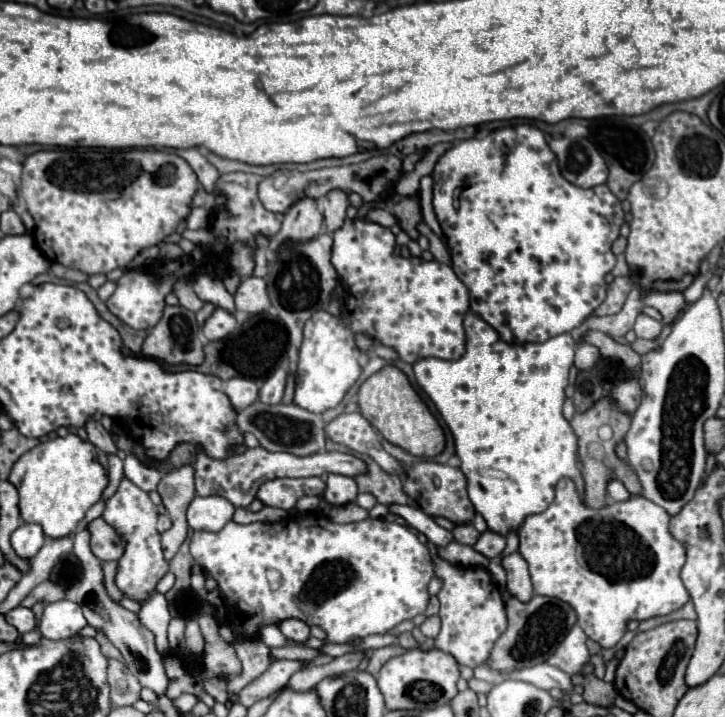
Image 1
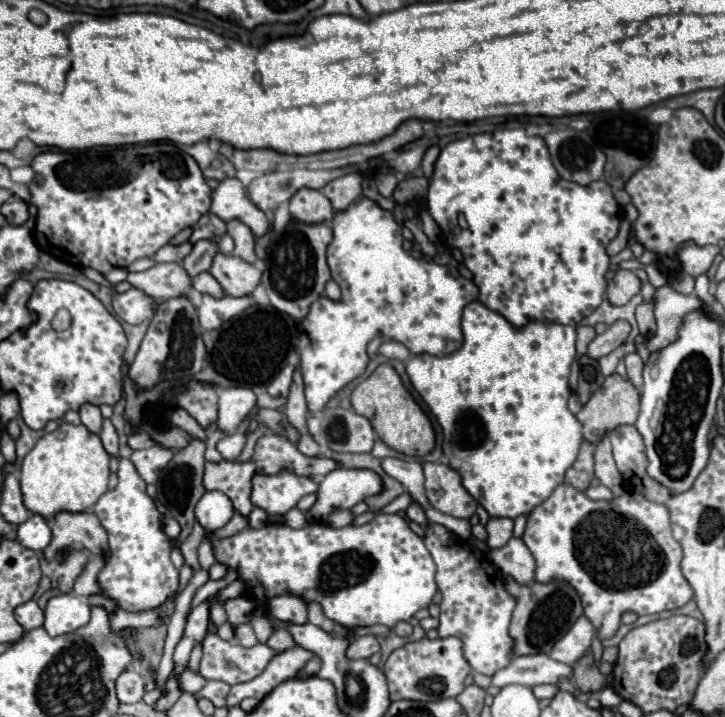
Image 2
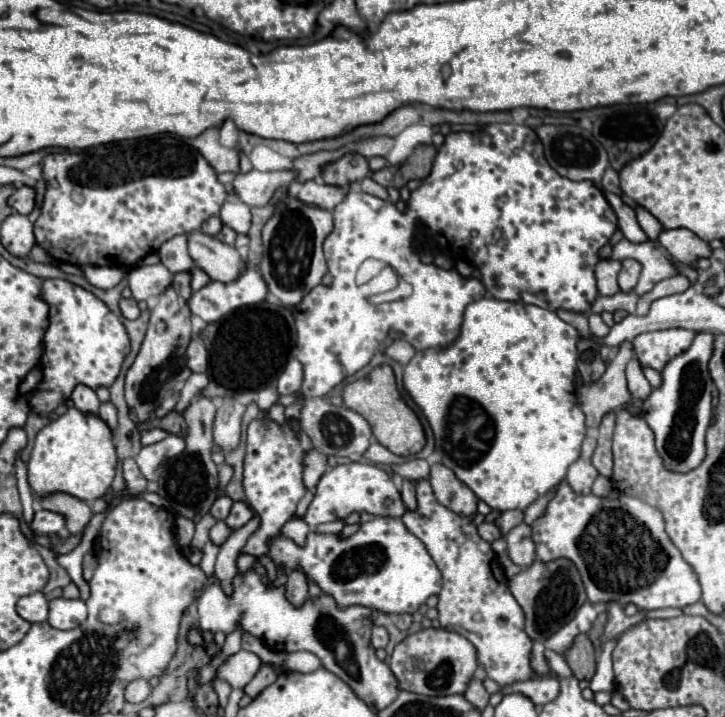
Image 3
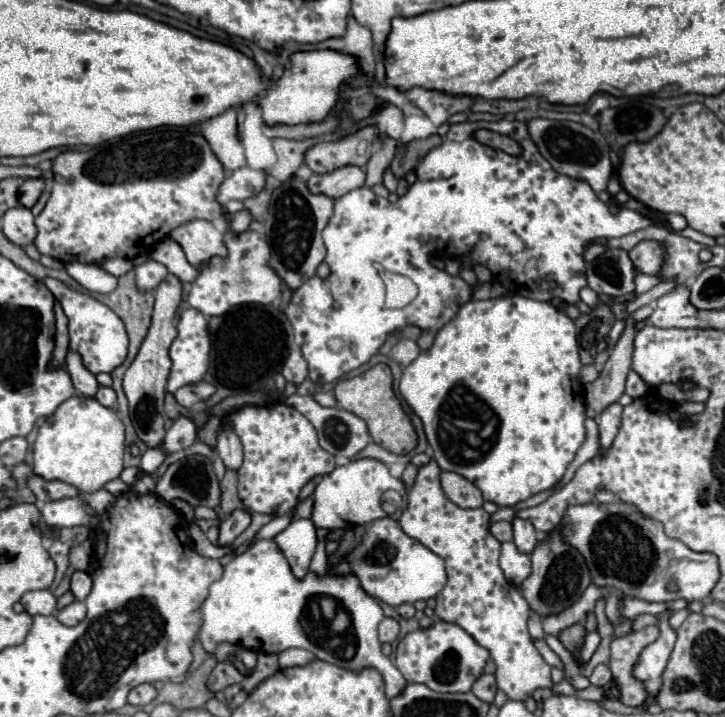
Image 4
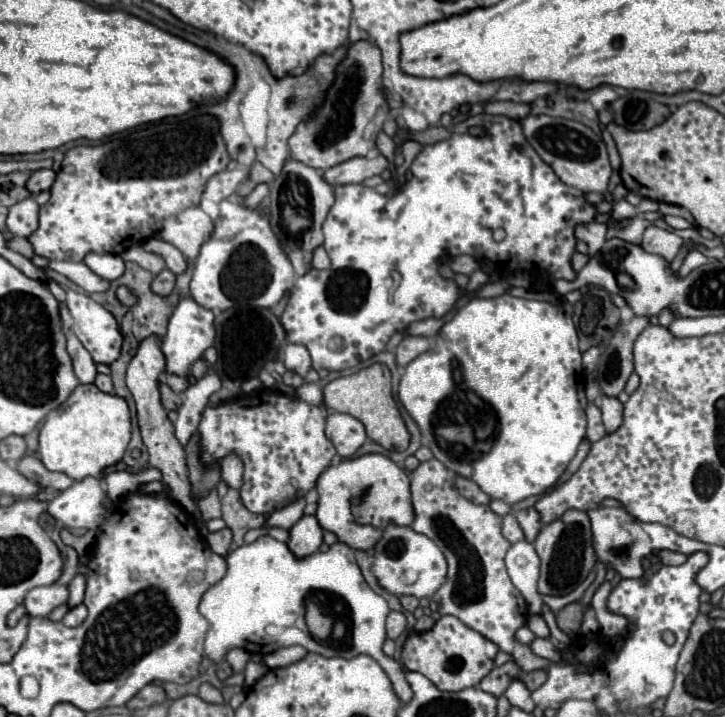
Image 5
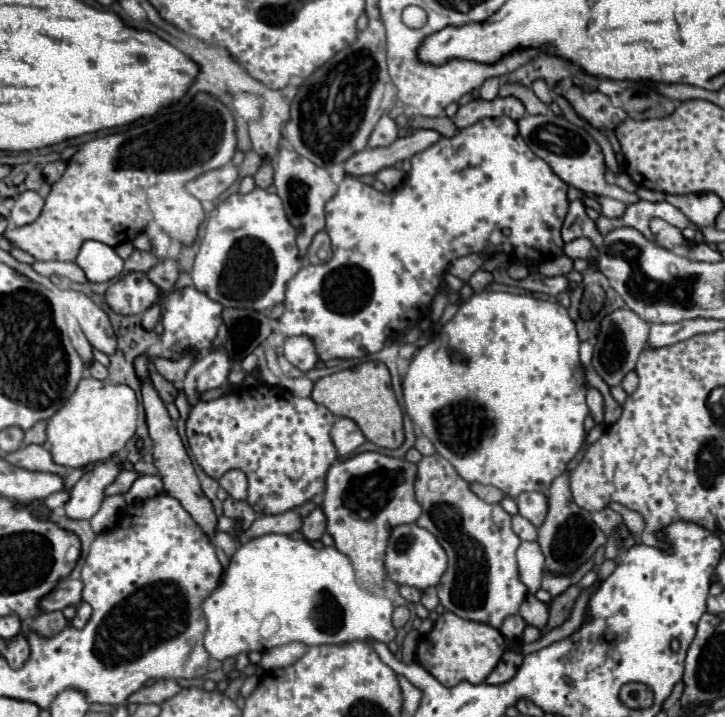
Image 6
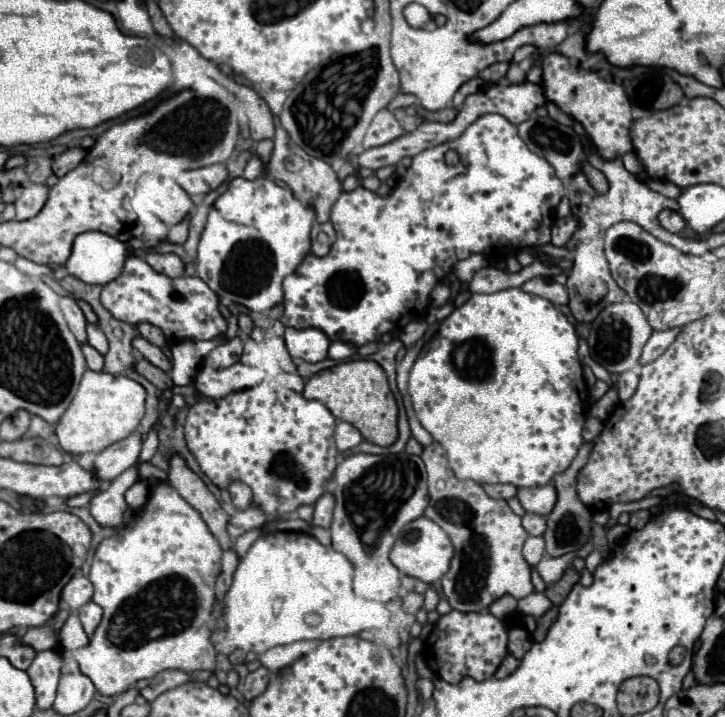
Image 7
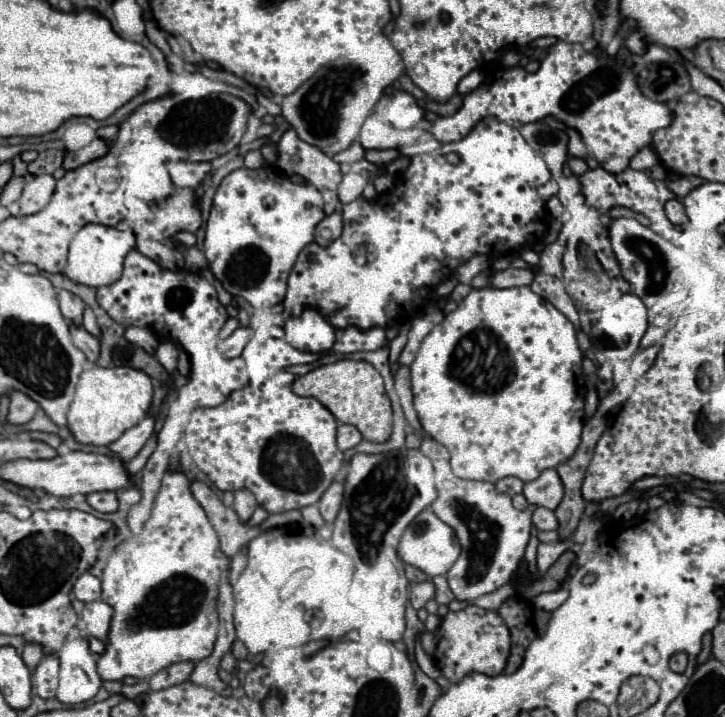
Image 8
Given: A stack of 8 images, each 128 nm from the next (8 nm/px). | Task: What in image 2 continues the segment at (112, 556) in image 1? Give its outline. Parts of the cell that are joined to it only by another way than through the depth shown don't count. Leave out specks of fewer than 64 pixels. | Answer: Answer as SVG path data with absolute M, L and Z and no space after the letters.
M58 512L50 518L52 542L44 550L46 560L56 558L56 550L82 544L92 554L102 556L108 548L108 536L94 512Z

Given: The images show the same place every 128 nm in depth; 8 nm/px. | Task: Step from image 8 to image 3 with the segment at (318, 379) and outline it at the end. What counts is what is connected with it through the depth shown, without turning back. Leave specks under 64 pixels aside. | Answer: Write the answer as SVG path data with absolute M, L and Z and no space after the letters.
M388 364L376 366L368 376L346 384L344 392L342 392L342 400L344 400L346 408L358 412L360 416L364 416L370 422L374 438L390 452L394 452L398 456L414 456L416 452L420 452L424 448L426 436L424 436L422 424L420 424L418 416L402 400L398 388L396 388L394 372Z

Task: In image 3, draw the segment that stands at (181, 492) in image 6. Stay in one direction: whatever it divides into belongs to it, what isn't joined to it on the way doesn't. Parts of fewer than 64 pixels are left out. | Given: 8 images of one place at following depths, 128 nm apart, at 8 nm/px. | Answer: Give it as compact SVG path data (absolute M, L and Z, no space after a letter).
M180 272L174 274L170 288L158 296L156 306L150 312L150 322L148 322L148 332L146 338L140 346L140 352L126 372L126 402L130 406L130 418L134 424L142 424L148 418L154 416L154 410L160 406L164 396L174 390L176 386L182 386L186 378L192 374L190 368L186 366L186 346L192 338L192 324L190 324L190 274Z

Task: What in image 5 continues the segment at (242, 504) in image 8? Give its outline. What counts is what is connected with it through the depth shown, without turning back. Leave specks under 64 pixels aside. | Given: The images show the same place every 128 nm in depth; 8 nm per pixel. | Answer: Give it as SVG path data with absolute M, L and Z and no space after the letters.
M226 456L220 464L220 476L222 480L234 488L234 490L240 490L242 486L242 472L244 472L244 466L242 466L242 460L238 456Z

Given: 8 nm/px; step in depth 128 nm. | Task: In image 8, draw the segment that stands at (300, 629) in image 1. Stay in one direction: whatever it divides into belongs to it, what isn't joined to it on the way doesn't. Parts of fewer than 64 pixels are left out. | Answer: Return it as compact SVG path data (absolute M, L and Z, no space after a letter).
M332 482L332 486L324 492L324 496L318 502L322 518L326 522L334 522L340 504L342 504L342 482Z

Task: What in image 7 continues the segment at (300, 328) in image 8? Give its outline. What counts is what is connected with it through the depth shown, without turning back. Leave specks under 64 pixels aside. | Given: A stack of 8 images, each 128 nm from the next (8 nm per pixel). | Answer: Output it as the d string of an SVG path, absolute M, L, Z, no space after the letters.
M288 326L284 332L284 340L286 340L286 348L292 358L300 358L306 362L320 362L328 356L330 340L318 328L296 330Z

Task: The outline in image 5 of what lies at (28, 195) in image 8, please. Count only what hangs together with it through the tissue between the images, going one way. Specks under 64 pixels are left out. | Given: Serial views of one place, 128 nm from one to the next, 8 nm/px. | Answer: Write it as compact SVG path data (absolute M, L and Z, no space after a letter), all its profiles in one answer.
M34 198L20 200L8 212L8 230L14 236L30 236L38 228L38 204Z

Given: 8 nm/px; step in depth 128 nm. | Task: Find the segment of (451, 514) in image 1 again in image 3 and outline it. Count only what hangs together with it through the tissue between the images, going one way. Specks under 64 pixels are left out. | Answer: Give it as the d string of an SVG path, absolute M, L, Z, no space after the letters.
M434 464L430 468L430 484L434 488L436 500L452 512L460 516L470 516L476 512L478 498L444 464Z

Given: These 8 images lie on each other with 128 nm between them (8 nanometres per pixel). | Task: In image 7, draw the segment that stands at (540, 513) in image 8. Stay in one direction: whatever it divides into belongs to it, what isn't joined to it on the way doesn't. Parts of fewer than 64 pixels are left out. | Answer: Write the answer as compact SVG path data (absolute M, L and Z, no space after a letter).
M524 514L522 524L524 524L524 528L528 530L528 534L532 534L532 536L542 536L544 530L546 530L546 516Z

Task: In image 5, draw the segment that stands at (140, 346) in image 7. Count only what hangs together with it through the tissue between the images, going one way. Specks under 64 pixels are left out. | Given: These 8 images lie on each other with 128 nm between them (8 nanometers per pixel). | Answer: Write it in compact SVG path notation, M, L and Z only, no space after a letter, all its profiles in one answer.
M164 372L164 376L166 376L166 384L168 384L174 392L182 392L182 390L188 386L188 380L182 378L182 376L174 376L174 374L168 374L168 372Z

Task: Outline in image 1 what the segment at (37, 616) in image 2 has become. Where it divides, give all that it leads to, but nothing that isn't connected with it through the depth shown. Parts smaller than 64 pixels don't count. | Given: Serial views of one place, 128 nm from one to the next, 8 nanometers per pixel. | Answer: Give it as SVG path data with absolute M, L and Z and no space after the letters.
M18 606L14 610L10 610L6 614L6 620L18 628L20 634L26 634L30 630L36 628L36 618L34 618L34 612L30 608L24 608L24 606Z

